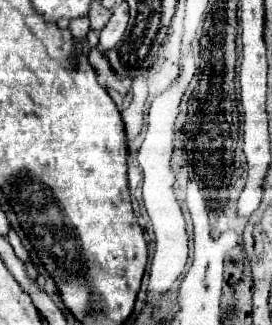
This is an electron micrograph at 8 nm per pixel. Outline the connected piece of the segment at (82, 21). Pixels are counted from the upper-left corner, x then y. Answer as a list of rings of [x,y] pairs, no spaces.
[[[81,17],[70,22],[69,29],[73,37],[80,43],[87,38],[90,28],[90,20],[88,17]]]

